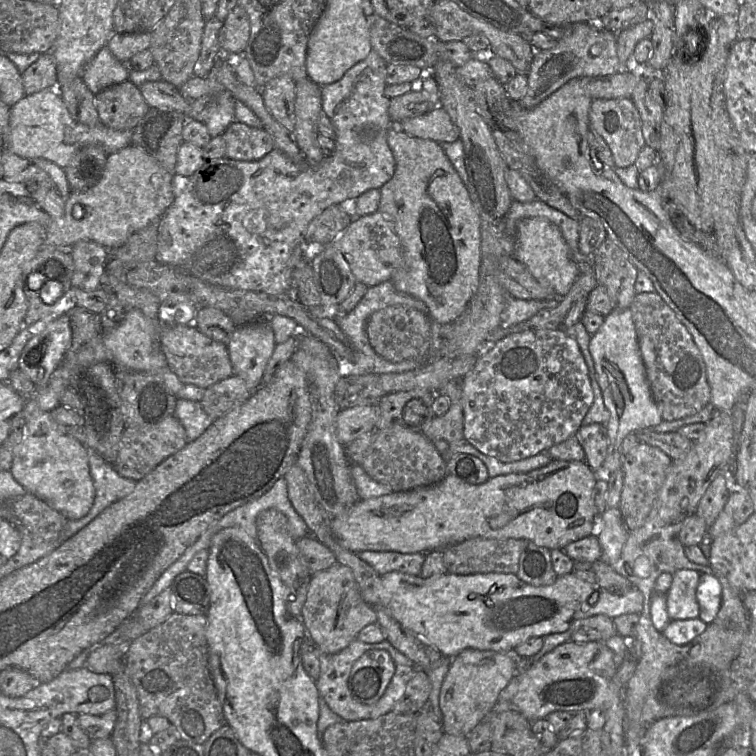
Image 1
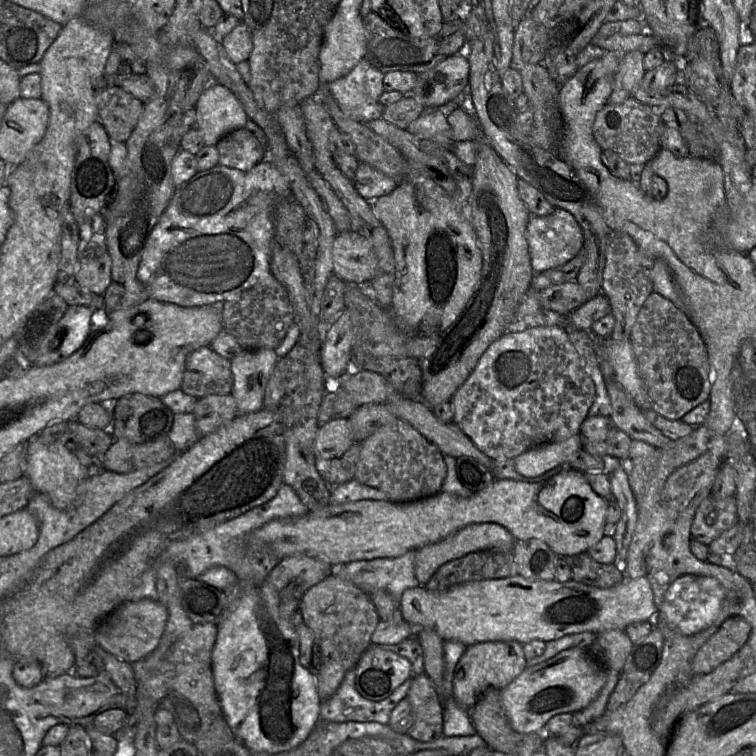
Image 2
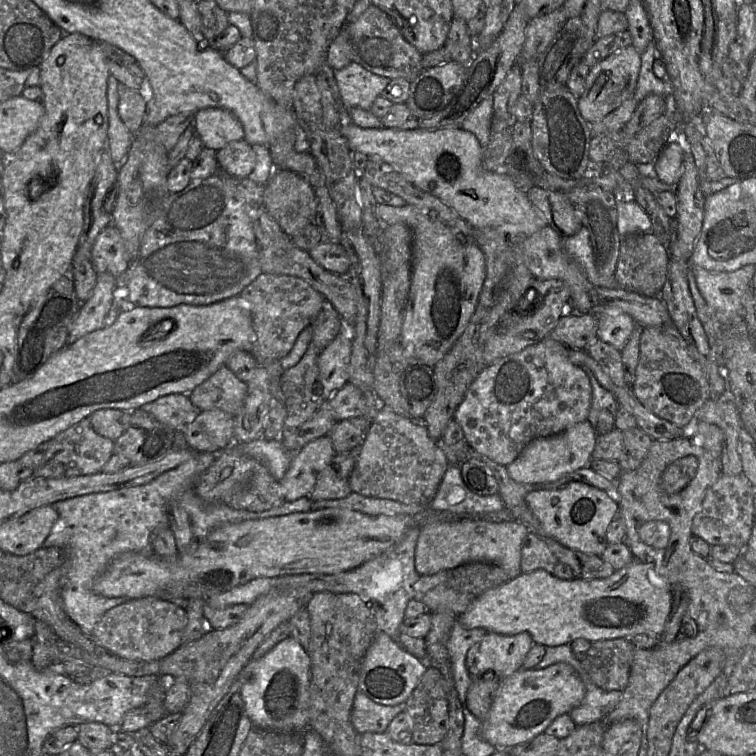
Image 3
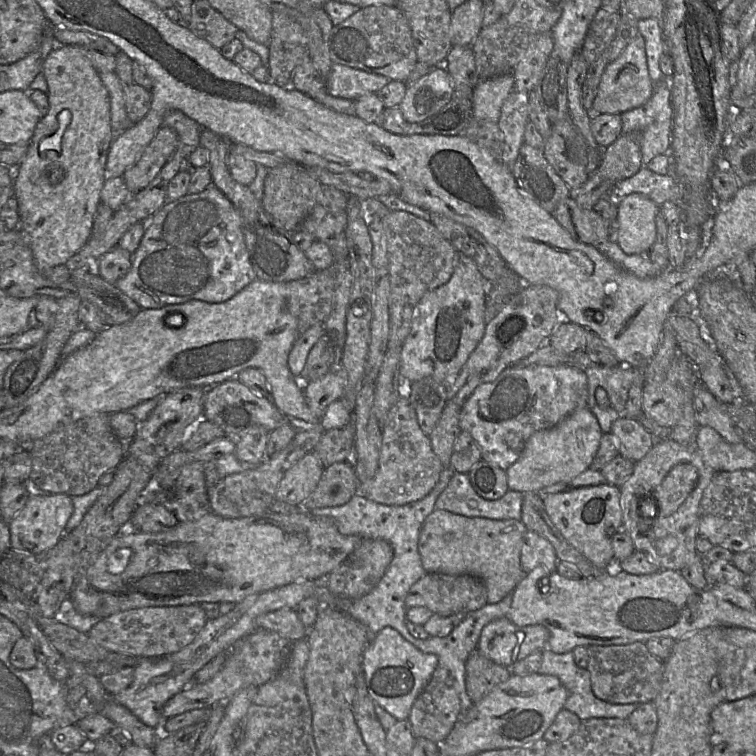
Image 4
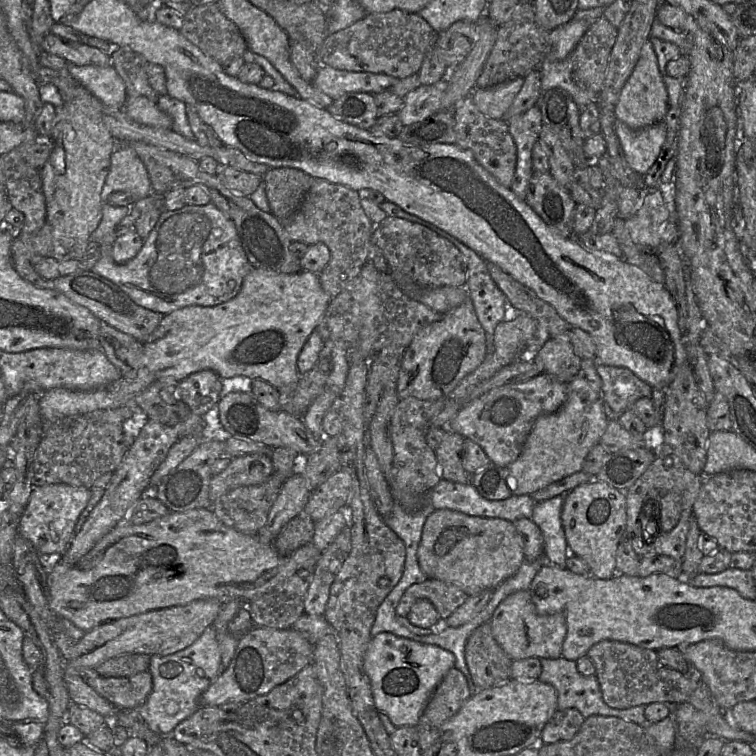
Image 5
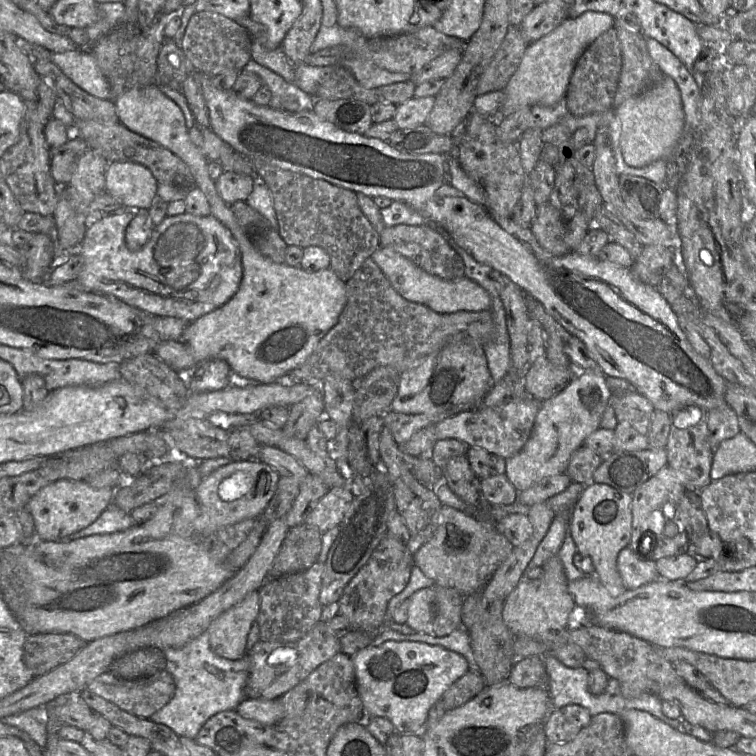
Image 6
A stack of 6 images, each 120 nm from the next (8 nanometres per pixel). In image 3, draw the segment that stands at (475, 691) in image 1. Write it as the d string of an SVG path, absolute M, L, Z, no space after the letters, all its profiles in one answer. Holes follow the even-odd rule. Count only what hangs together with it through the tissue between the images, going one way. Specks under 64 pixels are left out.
M486 632L467 652L466 667L472 678L492 672L504 679L522 669L534 641L528 632L504 635Z

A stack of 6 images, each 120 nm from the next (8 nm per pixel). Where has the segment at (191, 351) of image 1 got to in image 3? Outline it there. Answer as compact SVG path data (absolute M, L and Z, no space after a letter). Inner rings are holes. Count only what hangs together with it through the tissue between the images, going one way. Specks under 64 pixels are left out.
M223 365L187 395L199 411L219 409L234 417L241 410L246 394L246 382Z

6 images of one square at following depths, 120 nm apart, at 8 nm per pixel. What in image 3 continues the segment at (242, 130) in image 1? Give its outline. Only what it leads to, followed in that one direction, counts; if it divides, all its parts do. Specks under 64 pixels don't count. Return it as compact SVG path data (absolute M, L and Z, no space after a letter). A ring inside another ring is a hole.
M245 140L233 141L216 153L220 171L228 176L247 178L255 168L256 153Z

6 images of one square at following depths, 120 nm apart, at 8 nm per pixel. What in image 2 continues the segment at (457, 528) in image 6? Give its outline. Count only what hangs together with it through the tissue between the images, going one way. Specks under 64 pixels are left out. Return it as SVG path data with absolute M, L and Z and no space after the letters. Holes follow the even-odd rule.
M497 523L469 524L443 540L426 544L417 549L415 557L416 578L420 584L424 585L443 564L451 560L482 550L513 551L516 542L516 538L506 528Z

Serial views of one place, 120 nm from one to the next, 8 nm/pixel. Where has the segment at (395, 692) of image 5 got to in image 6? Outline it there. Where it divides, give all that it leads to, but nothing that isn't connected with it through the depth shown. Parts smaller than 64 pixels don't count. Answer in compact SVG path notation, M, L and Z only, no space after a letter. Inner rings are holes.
M386 641L379 646L368 646L364 649L359 650L353 656L351 656L353 661L356 683L359 696L362 701L363 710L367 717L379 716L385 717L394 725L396 732L399 734L413 733L422 735L426 732L426 721L428 717L429 710L434 703L441 699L443 693L460 677L469 671L469 665L467 660L460 654L448 650L444 647L438 645L430 645L422 642L412 642L412 641Z

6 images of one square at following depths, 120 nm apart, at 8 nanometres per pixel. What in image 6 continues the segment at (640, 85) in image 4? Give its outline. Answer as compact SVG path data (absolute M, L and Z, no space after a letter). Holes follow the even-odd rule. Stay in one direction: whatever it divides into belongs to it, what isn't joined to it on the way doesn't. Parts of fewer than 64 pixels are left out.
M660 70L660 77L642 94L615 109L620 125L620 148L627 165L641 168L665 158L684 132L685 117L680 92L674 81Z

